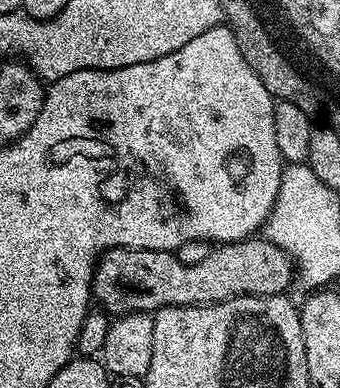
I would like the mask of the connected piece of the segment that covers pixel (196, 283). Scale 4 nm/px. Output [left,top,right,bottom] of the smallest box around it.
[91,236,296,316]

